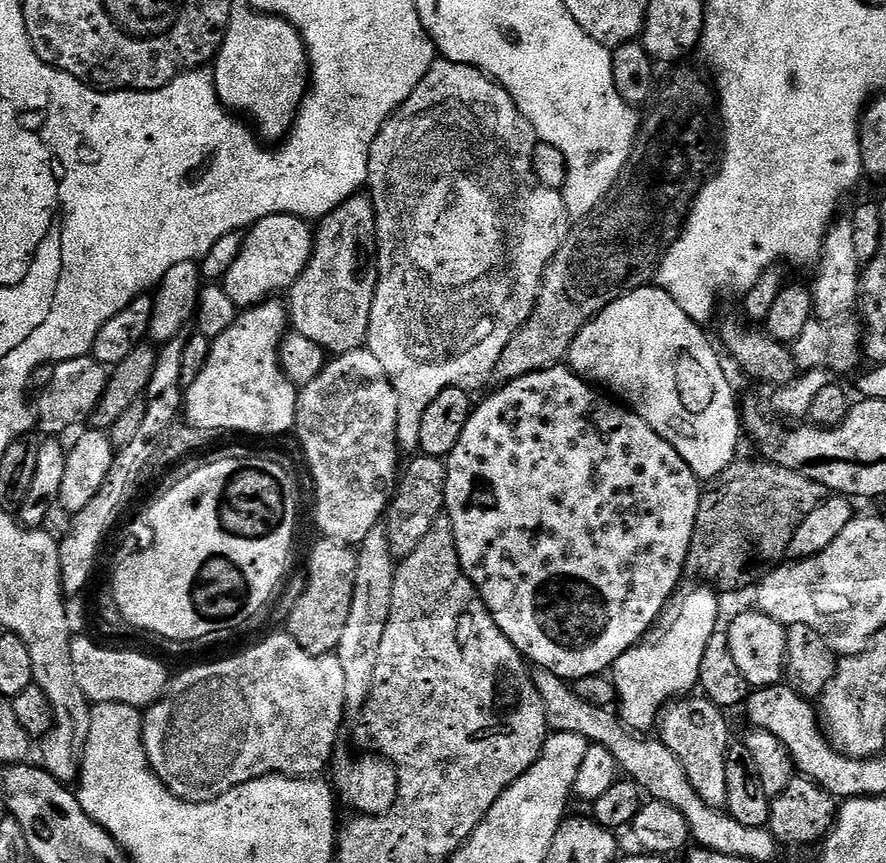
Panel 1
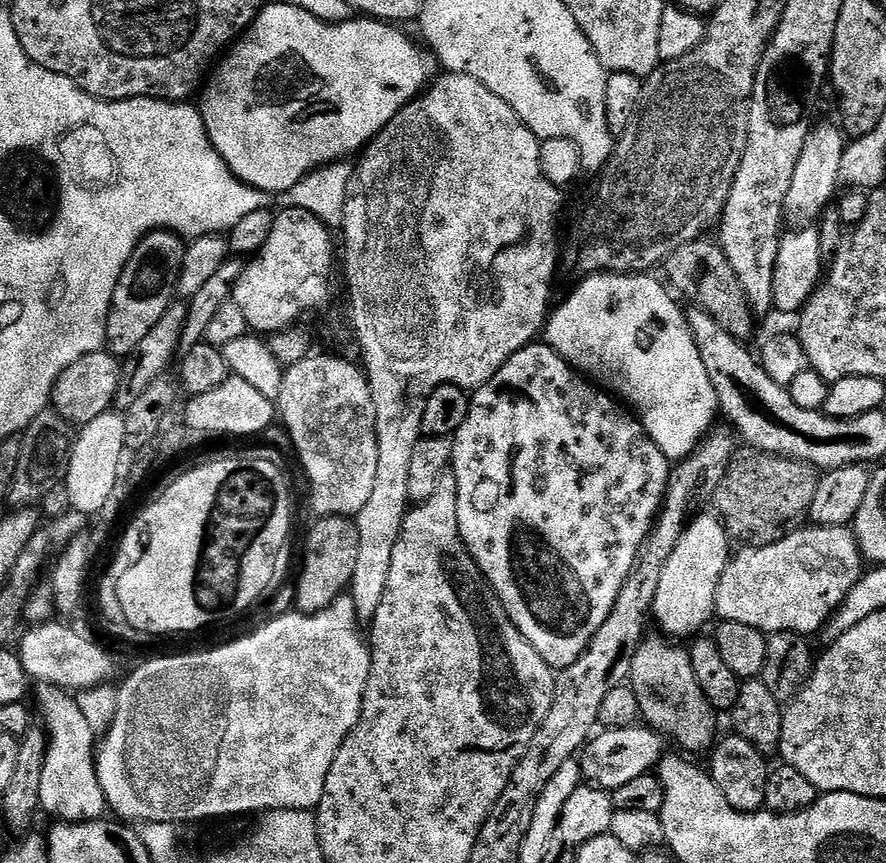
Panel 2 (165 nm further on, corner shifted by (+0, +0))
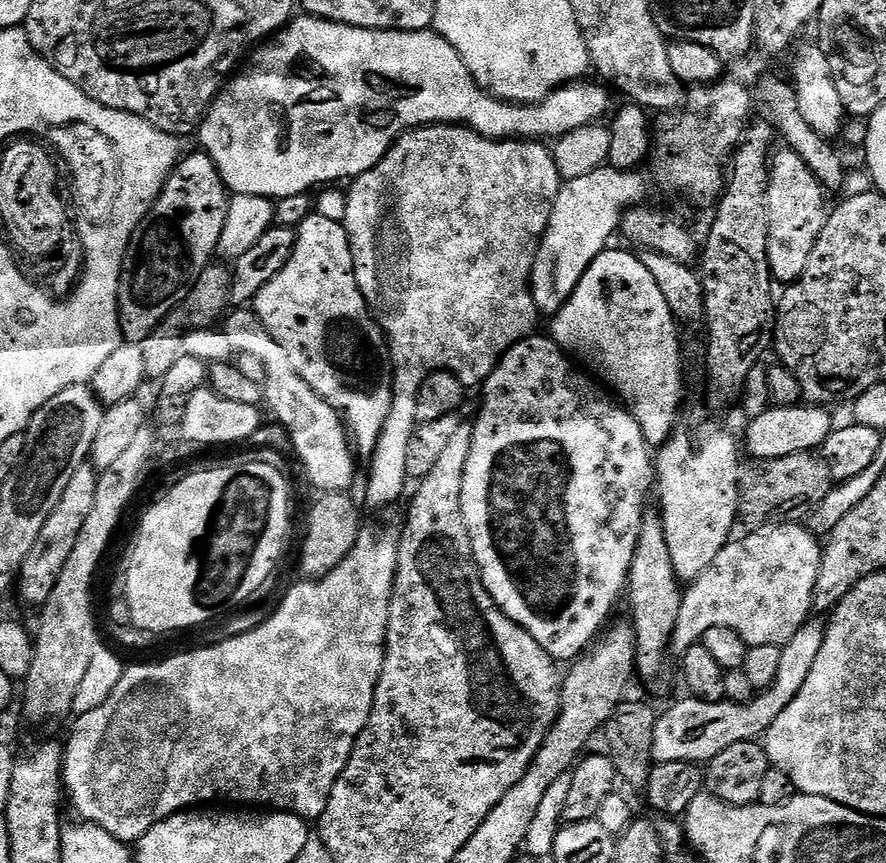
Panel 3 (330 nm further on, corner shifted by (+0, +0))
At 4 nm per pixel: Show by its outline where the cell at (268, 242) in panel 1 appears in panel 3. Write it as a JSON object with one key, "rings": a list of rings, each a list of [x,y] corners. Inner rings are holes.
{"rings":[[[318,214],[307,216],[296,229],[296,245],[294,254],[290,254],[290,262],[262,286],[254,301],[254,311],[274,342],[286,350],[286,358],[290,358],[290,366],[294,366],[298,378],[302,378],[302,382],[306,382],[306,386],[322,397],[344,421],[353,449],[361,457],[371,457],[390,414],[392,374],[386,367],[386,337],[372,319],[356,281],[354,254],[343,223],[330,222],[330,218]]]}

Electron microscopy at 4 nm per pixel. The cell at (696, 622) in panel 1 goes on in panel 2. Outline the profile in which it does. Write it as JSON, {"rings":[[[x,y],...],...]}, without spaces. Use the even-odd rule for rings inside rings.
{"rings":[[[699,516],[684,529],[682,542],[678,542],[674,554],[670,554],[670,562],[666,562],[662,579],[658,582],[658,594],[654,594],[651,619],[655,627],[657,624],[665,632],[661,633],[668,638],[695,637],[703,633],[700,631],[708,623],[711,625],[716,616],[718,582],[722,582],[722,574],[730,559],[730,541],[719,516]]]}

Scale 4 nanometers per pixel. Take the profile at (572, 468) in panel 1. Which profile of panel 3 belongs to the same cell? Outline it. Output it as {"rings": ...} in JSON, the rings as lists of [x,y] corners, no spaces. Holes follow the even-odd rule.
{"rings":[[[533,334],[525,340],[519,340],[501,358],[500,365],[488,375],[488,379],[482,385],[484,401],[481,402],[480,413],[472,424],[470,454],[466,458],[466,470],[462,478],[462,518],[470,534],[472,553],[480,577],[490,598],[494,598],[496,605],[519,628],[525,628],[530,638],[534,638],[534,642],[538,642],[538,646],[542,646],[542,650],[546,650],[546,654],[550,654],[553,660],[572,662],[601,635],[602,629],[609,623],[608,615],[611,614],[616,599],[619,596],[621,599],[625,591],[628,571],[634,562],[634,550],[638,546],[638,534],[642,530],[642,518],[646,511],[644,503],[648,500],[648,491],[651,488],[653,491],[654,488],[654,456],[631,412],[617,403],[595,379],[585,375],[569,359],[564,349],[556,345],[555,340],[547,335],[544,335],[545,337],[540,335]]]}

